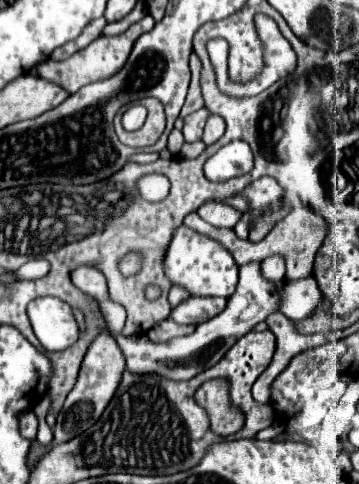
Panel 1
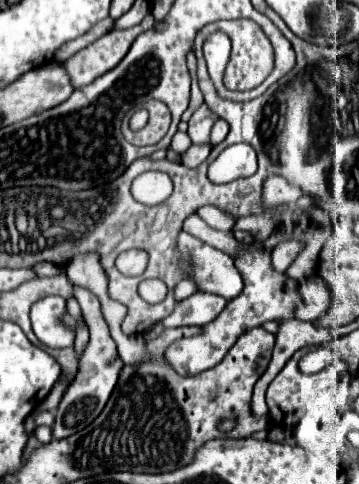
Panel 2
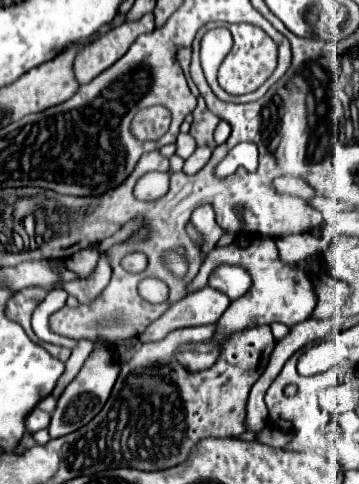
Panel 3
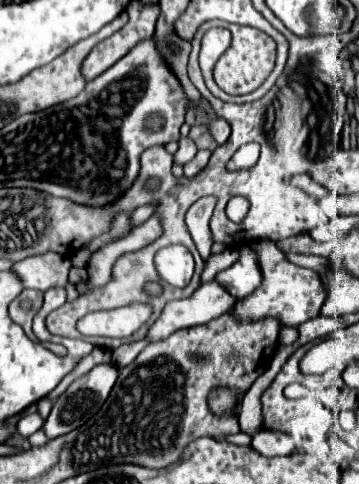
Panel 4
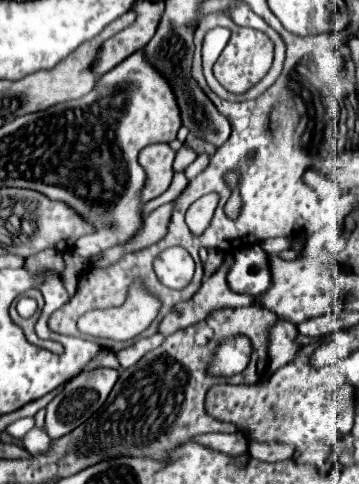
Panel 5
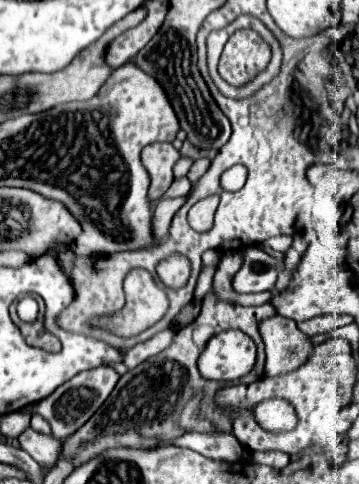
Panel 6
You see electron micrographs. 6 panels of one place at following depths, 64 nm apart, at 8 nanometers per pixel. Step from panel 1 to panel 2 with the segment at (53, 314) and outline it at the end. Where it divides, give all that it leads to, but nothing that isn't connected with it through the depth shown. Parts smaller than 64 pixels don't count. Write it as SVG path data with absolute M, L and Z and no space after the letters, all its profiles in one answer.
M46 296L32 306L32 330L48 348L64 348L74 344L74 332L60 324L60 314L66 310L62 296Z

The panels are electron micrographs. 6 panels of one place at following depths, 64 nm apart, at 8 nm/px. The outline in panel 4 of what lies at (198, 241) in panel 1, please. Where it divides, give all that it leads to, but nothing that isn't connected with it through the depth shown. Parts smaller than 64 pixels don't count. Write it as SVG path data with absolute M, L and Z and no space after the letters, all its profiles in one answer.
M242 248L242 256L230 268L220 272L216 280L236 298L250 296L262 284L260 264L256 262L256 252L252 248Z

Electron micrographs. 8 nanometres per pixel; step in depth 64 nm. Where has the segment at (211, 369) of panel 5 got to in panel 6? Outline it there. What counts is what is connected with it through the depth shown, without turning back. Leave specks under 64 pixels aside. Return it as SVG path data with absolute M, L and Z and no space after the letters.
M226 330L208 340L198 360L198 368L204 374L204 378L226 382L240 380L246 376L246 372L254 368L256 346L244 334L240 334L240 348L231 346L231 343L238 341L237 330Z

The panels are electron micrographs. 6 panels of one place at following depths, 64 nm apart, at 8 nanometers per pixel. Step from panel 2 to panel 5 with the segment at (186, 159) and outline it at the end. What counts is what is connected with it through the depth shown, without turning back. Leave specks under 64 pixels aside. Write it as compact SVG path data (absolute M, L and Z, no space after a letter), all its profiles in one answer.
M200 154L200 156L198 156L198 158L196 158L188 168L186 168L186 172L184 172L186 178L188 178L188 180L196 178L196 176L198 176L206 166L208 166L208 162L210 162L210 156L208 156L208 154Z

